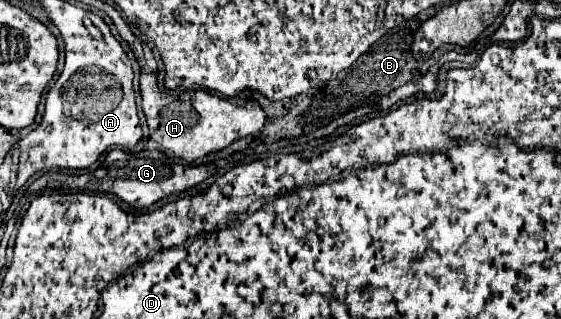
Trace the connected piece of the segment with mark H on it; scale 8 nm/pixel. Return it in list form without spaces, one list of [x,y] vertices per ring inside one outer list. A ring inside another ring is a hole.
[[[142,43],[142,57],[146,63],[146,71],[140,75],[140,95],[142,95],[142,111],[146,115],[150,137],[166,151],[174,153],[176,157],[192,163],[204,155],[210,155],[214,151],[222,151],[236,139],[242,139],[246,135],[254,135],[262,129],[266,117],[262,107],[256,101],[250,101],[246,105],[234,105],[226,99],[220,99],[208,91],[196,91],[194,109],[186,107],[186,103],[172,103],[168,101],[166,93],[160,91],[156,85],[156,59],[152,55],[152,49],[148,49],[146,43]]]

